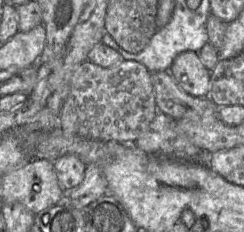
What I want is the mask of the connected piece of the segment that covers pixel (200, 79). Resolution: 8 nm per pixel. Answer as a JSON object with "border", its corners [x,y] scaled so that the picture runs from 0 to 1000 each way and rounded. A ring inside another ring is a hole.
{"border":[[[758,220],[725,237],[693,310],[770,405],[816,422],[857,418],[865,306],[836,284],[807,224]]]}

